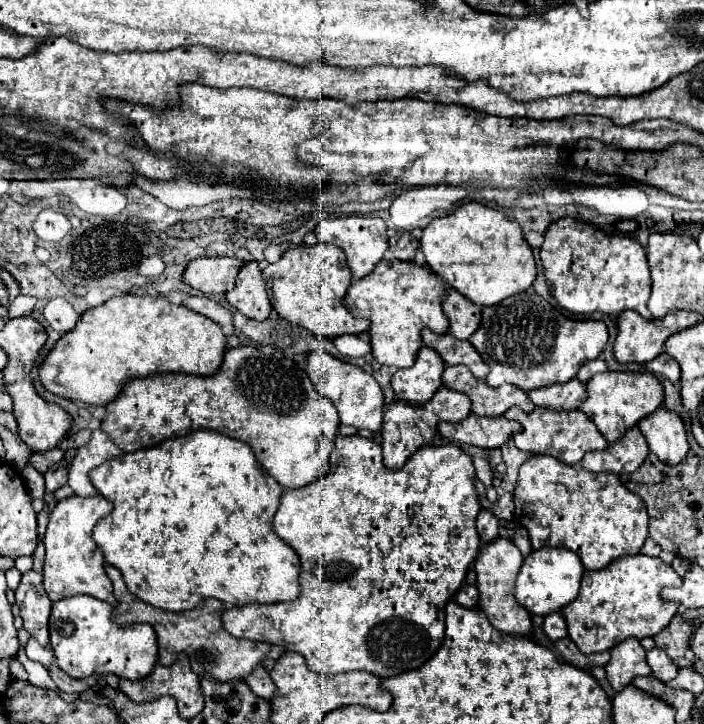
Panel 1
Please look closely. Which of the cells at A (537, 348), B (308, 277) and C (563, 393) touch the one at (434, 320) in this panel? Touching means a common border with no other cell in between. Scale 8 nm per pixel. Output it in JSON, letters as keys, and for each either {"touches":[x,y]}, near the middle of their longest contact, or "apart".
{"A":"apart","B":{"touches":[349,311]},"C":"apart"}

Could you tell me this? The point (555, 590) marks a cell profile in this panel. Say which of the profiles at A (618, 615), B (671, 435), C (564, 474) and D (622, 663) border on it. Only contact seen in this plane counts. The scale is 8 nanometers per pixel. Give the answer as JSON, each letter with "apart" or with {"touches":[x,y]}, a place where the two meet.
{"A":{"touches":[577,593]},"B":"apart","C":{"touches":[565,548]},"D":"apart"}

